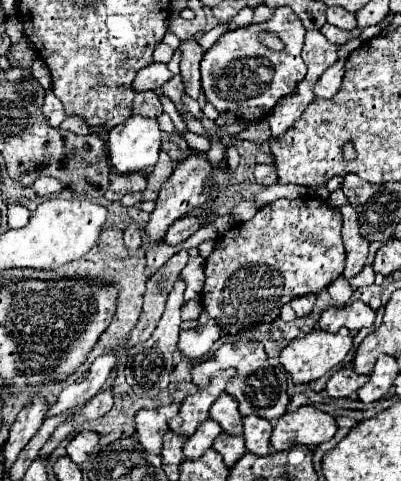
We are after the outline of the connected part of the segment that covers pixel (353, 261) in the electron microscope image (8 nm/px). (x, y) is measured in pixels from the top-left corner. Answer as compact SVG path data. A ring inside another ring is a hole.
M349 203L340 208L342 214L342 241L345 248L346 259L344 268L344 278L352 278L362 272L366 258L368 258L368 246L370 242L362 238L360 234L360 224L358 224L358 214L354 206Z

